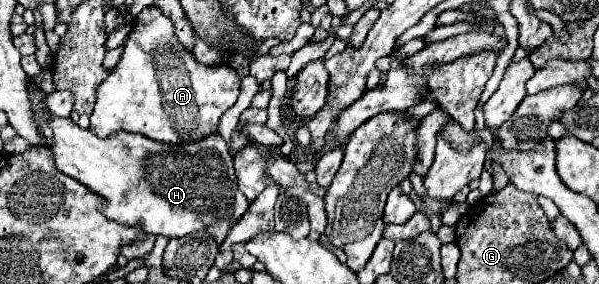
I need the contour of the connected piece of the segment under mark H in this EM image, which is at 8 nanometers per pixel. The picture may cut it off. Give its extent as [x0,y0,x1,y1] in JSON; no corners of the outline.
[27,80,249,244]

